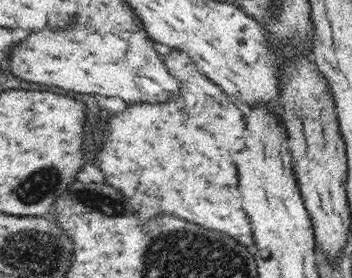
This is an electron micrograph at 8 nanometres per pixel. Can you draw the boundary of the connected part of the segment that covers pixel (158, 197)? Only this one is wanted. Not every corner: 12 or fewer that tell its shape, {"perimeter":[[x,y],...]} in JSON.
{"perimeter":[[183,51],[181,96],[109,118],[95,164],[141,218],[253,246],[245,109]]}

